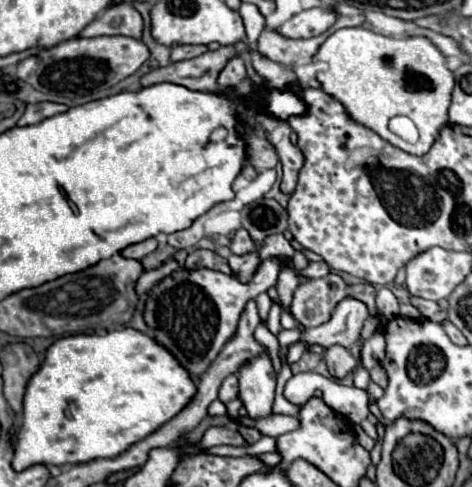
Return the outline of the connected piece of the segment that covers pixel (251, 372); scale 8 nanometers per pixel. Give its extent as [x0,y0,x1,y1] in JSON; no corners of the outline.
[239,353,275,419]

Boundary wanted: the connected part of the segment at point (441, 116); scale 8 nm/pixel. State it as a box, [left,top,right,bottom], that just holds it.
[313,27,455,155]

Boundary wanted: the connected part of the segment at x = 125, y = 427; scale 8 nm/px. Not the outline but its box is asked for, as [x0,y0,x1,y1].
[13,327,197,471]

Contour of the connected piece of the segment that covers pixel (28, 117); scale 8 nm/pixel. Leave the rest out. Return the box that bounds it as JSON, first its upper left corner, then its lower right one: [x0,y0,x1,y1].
[19,103,67,127]

